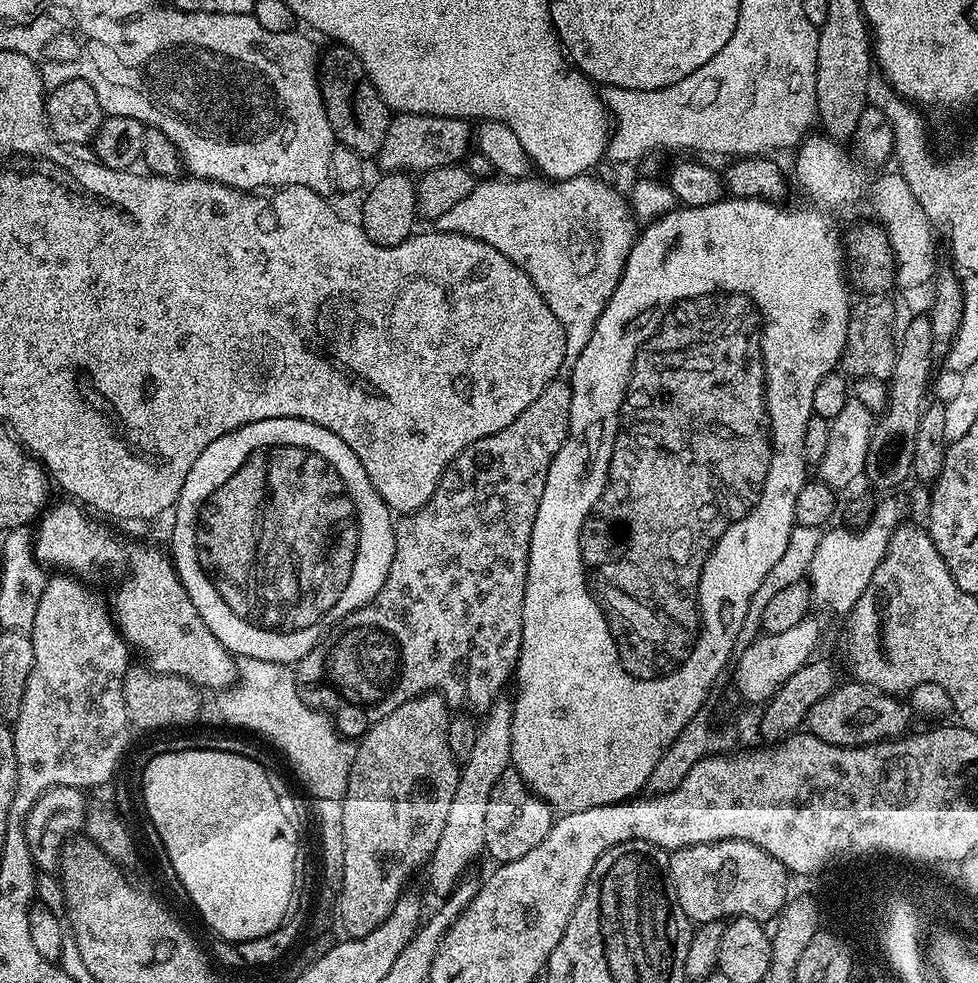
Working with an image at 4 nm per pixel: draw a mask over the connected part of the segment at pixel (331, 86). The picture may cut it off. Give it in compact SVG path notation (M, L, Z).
M328 46L318 60L320 93L324 99L326 118L332 132L343 147L365 158L379 157L382 142L386 142L386 130L390 130L393 113L388 103L368 80L362 62L349 48Z

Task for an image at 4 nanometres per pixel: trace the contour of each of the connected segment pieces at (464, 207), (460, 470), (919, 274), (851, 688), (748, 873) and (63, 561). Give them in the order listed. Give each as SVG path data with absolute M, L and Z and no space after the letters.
M585 174L559 182L541 182L533 178L496 178L491 182L480 182L466 198L462 198L462 202L457 202L450 211L442 214L439 221L445 232L460 232L463 236L478 238L494 246L498 254L506 254L514 266L528 275L538 294L546 298L546 306L554 310L554 318L562 322L562 330L566 334L564 368L568 370L576 365L582 350L586 350L586 342L590 342L590 334L594 334L594 326L598 318L602 318L602 310L606 310L606 302L610 302L622 278L626 258L638 235L638 221L629 208L625 193L615 192L610 185L602 184L594 177Z
M557 378L510 422L498 434L490 434L462 450L448 463L448 469L442 474L434 494L418 510L401 515L395 521L396 541L394 542L394 558L390 562L390 574L386 574L386 582L382 582L382 590L366 606L351 612L345 620L341 620L338 627L331 634L325 635L320 643L310 650L295 665L296 685L300 688L304 701L312 708L331 718L337 729L345 733L356 732L363 734L382 718L394 714L398 706L410 702L416 696L423 696L425 692L436 692L443 696L449 709L460 710L465 704L476 714L483 714L488 707L505 691L508 679L513 679L516 663L520 657L522 646L522 606L526 598L528 585L528 559L530 558L530 538L534 534L534 518L538 518L538 502L542 502L542 490L546 490L546 474L550 470L550 462L562 450L568 437L570 426L570 402L572 401L572 386L567 379Z
M898 170L882 174L867 185L865 197L877 216L875 219L883 226L891 243L896 262L897 287L914 290L926 283L929 285L938 270L934 240L936 230L928 219L926 210L919 205L907 176Z
M837 683L830 694L810 706L806 728L813 736L834 746L860 748L863 744L877 744L880 740L895 740L909 731L910 708L903 699L889 692L880 692L868 684L847 683Z
M719 840L713 844L699 844L677 848L670 855L671 880L678 894L678 906L687 914L693 925L714 924L723 921L723 916L735 918L749 916L761 922L768 922L771 916L779 917L790 899L788 879L790 873L778 858L766 854L749 840Z
M53 503L39 517L34 528L32 542L37 560L49 569L59 570L61 573L71 574L77 578L88 578L88 575L95 570L96 564L124 564L125 576L121 578L116 593L113 594L112 600L110 599L110 611L116 627L119 628L124 641L128 643L129 649L136 651L137 648L141 658L144 659L141 661L153 672L186 678L190 683L204 690L231 688L238 679L236 675L237 657L227 652L222 646L222 642L218 642L218 638L214 638L210 626L206 626L206 622L202 622L202 614L198 614L194 602L190 602L190 594L186 594L180 581L180 575L176 572L176 566L171 559L165 553L163 556L158 549L151 548L148 544L127 544L126 541L119 540L106 525L91 520L87 516L89 513L79 503L67 503Z

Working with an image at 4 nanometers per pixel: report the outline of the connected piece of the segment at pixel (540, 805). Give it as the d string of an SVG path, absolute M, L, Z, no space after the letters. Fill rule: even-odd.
M509 766L498 778L486 806L486 842L487 855L493 856L496 864L514 862L514 858L523 858L529 850L534 850L546 834L550 834L554 819L554 809L542 797L529 789L526 781L518 775L515 768Z

